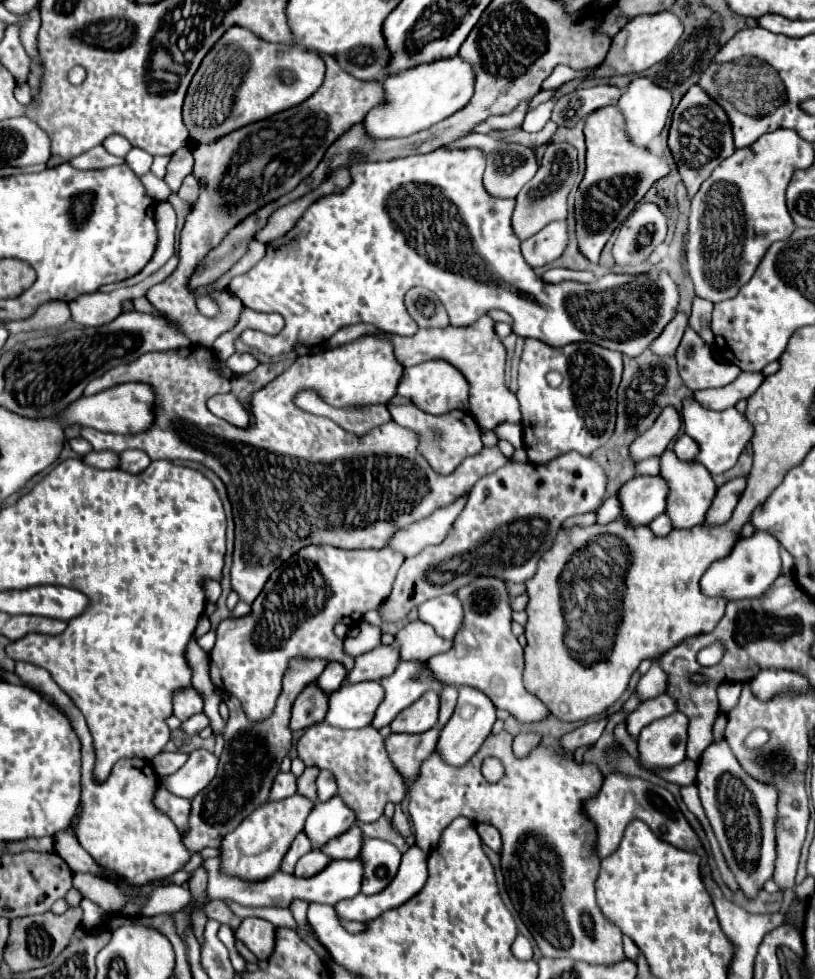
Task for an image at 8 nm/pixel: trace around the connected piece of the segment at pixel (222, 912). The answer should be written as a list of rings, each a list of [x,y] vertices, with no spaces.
[[[212,900],[201,906],[201,909],[206,912],[208,919],[214,919],[222,924],[229,925],[235,930],[242,920],[237,917],[226,903],[221,900]]]

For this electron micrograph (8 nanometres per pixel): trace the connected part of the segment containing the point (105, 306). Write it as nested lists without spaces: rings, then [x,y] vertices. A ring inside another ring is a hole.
[[[174,254],[158,272],[154,272],[140,284],[134,284],[130,288],[118,288],[110,294],[92,292],[92,294],[78,296],[76,300],[70,302],[72,318],[82,326],[104,326],[104,324],[112,322],[120,314],[124,300],[134,300],[134,298],[146,296],[148,288],[152,288],[154,284],[160,284],[164,278],[168,278],[174,272],[176,264],[178,264],[178,256]]]

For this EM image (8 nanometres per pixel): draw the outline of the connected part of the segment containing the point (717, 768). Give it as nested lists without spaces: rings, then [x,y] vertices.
[[[726,740],[712,742],[698,762],[696,788],[702,808],[720,842],[722,854],[746,898],[756,898],[764,882],[771,879],[776,860],[776,804],[778,788],[760,782],[738,764]]]

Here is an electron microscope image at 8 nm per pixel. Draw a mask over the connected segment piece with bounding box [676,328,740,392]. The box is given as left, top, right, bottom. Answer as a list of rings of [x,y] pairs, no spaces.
[[[688,328],[676,350],[678,372],[684,384],[696,392],[706,388],[722,388],[734,382],[740,374],[740,368],[734,364],[720,364],[712,358],[712,352],[706,350],[704,340],[696,338],[696,332]]]

